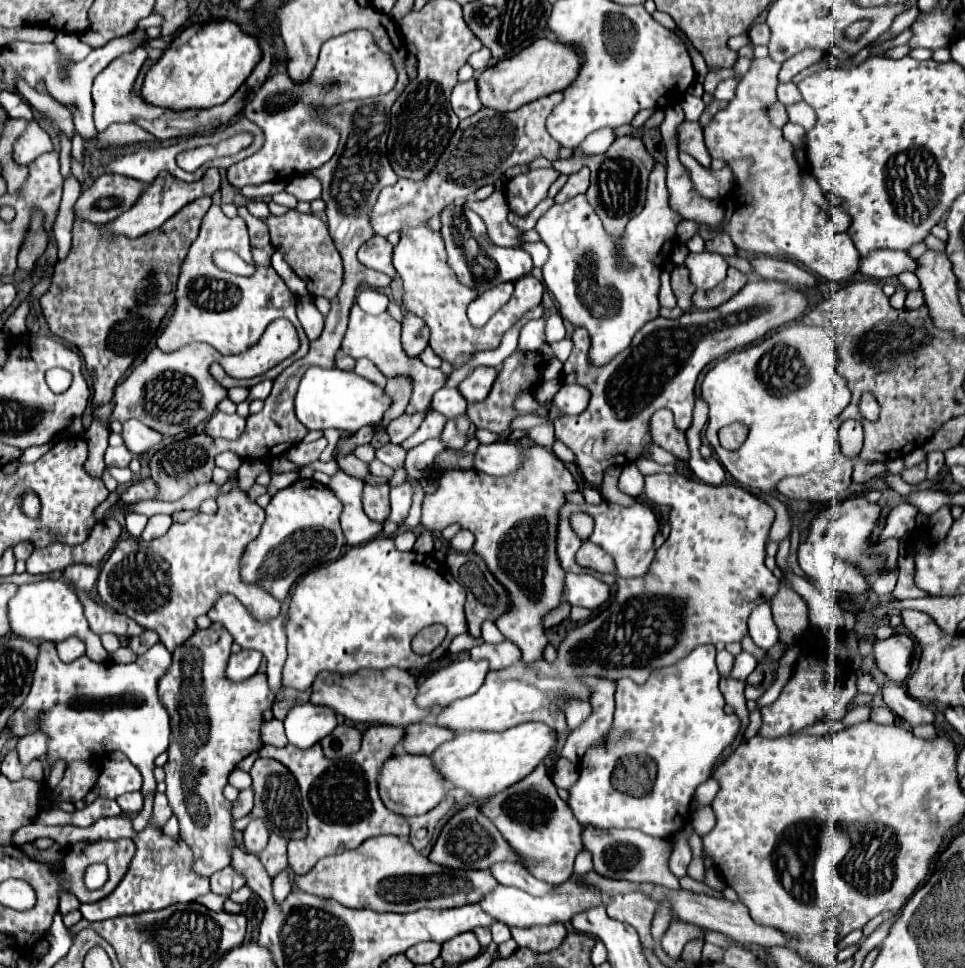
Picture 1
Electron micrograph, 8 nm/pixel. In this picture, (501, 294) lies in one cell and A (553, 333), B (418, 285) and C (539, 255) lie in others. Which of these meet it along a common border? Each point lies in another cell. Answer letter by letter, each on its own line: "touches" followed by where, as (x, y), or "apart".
A: apart
B: touches (493, 315)
C: apart

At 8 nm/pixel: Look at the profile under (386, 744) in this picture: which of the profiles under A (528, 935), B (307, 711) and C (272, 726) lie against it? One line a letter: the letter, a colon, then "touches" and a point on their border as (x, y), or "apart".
A: apart
B: touches (300, 747)
C: touches (274, 745)

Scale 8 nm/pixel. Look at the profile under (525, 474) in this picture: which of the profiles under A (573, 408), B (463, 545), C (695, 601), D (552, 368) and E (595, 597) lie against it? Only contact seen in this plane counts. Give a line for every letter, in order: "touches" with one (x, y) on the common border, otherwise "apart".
A: apart
B: touches (473, 534)
C: touches (531, 662)
D: apart
E: touches (563, 586)

